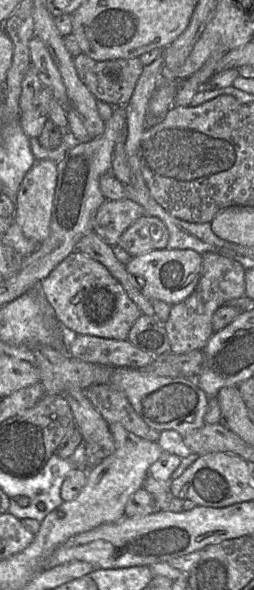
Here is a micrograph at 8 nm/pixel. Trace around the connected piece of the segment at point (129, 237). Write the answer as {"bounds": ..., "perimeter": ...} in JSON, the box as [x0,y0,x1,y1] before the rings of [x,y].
{"bounds":[118,216,169,257],"perimeter":[[[142,216],[120,236],[118,246],[132,257],[165,249],[169,240],[166,225],[155,216]]]}

